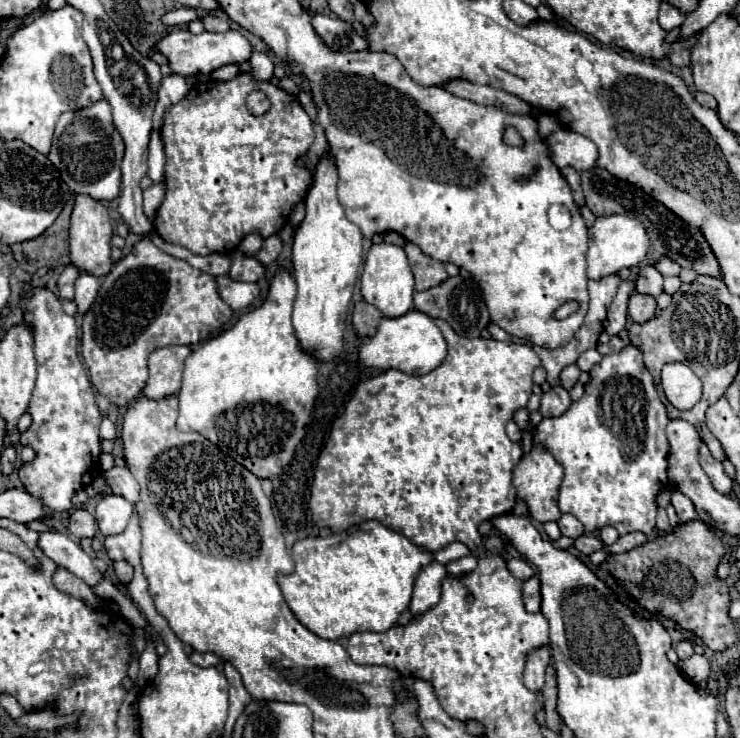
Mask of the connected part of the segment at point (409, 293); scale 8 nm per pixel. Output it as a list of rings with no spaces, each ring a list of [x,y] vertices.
[[[385,242],[371,246],[361,274],[361,296],[367,304],[373,304],[385,318],[399,318],[413,308],[413,284],[413,272],[403,248]]]

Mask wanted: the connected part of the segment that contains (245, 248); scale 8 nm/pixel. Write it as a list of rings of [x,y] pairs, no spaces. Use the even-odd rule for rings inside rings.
[[[251,234],[251,236],[245,236],[245,238],[241,240],[241,244],[239,244],[239,250],[241,250],[243,254],[251,254],[251,256],[255,256],[255,254],[259,252],[261,244],[263,244],[263,238],[261,238],[261,236],[255,236],[255,234]]]

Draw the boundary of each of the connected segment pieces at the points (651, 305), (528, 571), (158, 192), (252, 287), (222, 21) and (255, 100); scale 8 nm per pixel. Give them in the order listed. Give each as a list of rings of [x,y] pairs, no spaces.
[[[631,294],[629,298],[629,316],[637,324],[645,324],[655,316],[655,298],[653,296],[643,296],[643,294]]]
[[[513,558],[513,560],[509,560],[509,568],[511,568],[511,574],[513,574],[513,576],[519,576],[519,578],[523,578],[523,580],[527,580],[527,578],[531,578],[531,576],[535,574],[533,566],[531,566],[527,560],[523,560],[523,558]]]
[[[163,182],[153,184],[147,190],[143,190],[143,208],[145,208],[145,214],[149,220],[153,220],[163,196],[165,196],[165,184]]]
[[[217,276],[217,292],[221,296],[221,300],[225,304],[229,304],[233,310],[241,310],[247,308],[249,304],[255,302],[259,288],[257,284],[249,284],[249,282],[235,282],[229,276]]]
[[[205,16],[203,24],[205,24],[205,30],[209,30],[209,32],[227,32],[231,28],[231,24],[229,24],[229,20],[225,16],[223,18],[219,18],[219,16]]]
[[[255,90],[255,92],[251,92],[251,94],[247,96],[247,110],[249,110],[251,114],[263,116],[269,108],[271,108],[271,102],[269,102],[269,98],[267,98],[265,92]]]

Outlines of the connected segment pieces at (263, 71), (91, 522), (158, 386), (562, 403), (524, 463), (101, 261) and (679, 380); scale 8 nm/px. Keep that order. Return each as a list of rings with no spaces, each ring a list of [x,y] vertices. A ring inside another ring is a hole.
[[[253,50],[249,62],[253,66],[251,74],[255,76],[255,80],[269,80],[273,76],[273,60],[265,52]]]
[[[77,508],[77,510],[73,510],[73,512],[69,514],[69,532],[75,534],[77,538],[83,538],[83,536],[93,538],[93,536],[95,536],[95,530],[97,530],[95,518],[93,518],[93,514],[89,514],[87,510]]]
[[[165,346],[149,356],[149,380],[143,388],[143,396],[161,400],[177,394],[181,388],[183,362],[191,354],[191,346]]]
[[[555,386],[555,388],[551,388],[549,392],[543,394],[539,412],[541,412],[543,418],[557,418],[557,416],[561,416],[569,406],[571,406],[569,392],[567,392],[563,386]]]
[[[533,448],[513,470],[513,486],[517,490],[517,500],[523,500],[527,504],[529,516],[537,522],[559,520],[561,512],[557,508],[557,494],[561,480],[563,480],[561,464],[543,448]]]
[[[77,194],[73,204],[73,214],[71,214],[71,228],[69,228],[71,262],[77,268],[87,268],[87,272],[95,272],[95,276],[105,276],[113,266],[111,236],[113,236],[113,230],[111,230],[107,208],[99,200],[93,200],[87,194]]]
[[[685,362],[665,364],[661,384],[669,402],[681,411],[691,409],[702,396],[703,386],[699,376]]]

